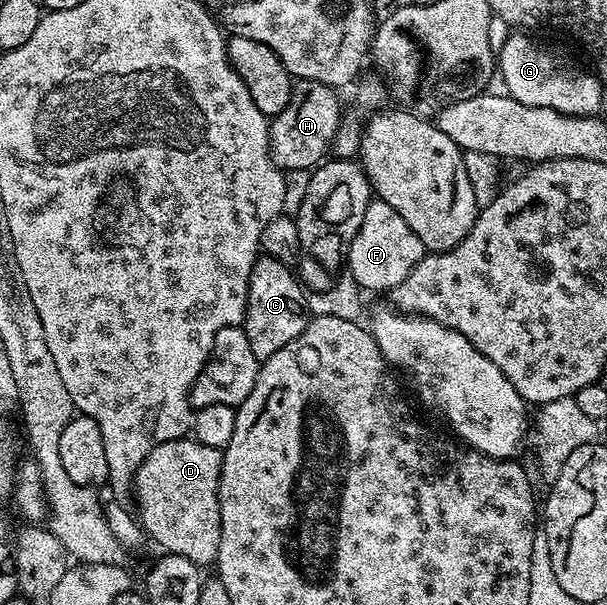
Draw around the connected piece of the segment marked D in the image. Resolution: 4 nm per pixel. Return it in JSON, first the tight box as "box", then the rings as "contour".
{"box":[134,438,224,566],"contour":[[[195,438],[167,440],[155,444],[150,454],[136,471],[134,497],[140,507],[139,523],[149,537],[152,536],[164,547],[165,553],[181,556],[197,566],[215,565],[218,554],[218,542],[222,534],[220,525],[220,467],[224,457],[221,449],[214,446],[202,446]]]}

